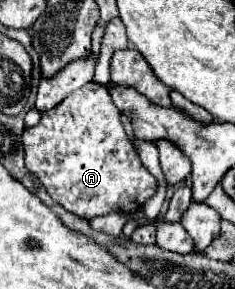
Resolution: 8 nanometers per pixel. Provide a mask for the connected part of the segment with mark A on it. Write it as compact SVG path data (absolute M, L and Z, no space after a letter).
M96 82L82 86L80 90L68 94L58 106L42 112L36 126L24 128L22 146L26 152L26 168L38 176L52 200L64 206L64 210L92 220L110 212L138 212L144 202L156 192L156 178L142 166L138 154L134 152L118 116L118 108L112 104L108 88Z

